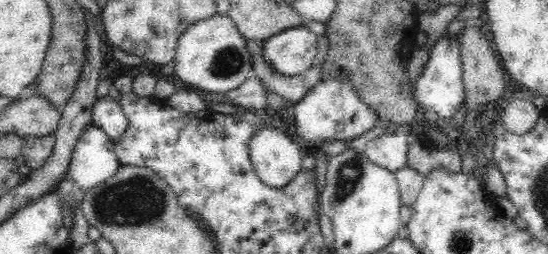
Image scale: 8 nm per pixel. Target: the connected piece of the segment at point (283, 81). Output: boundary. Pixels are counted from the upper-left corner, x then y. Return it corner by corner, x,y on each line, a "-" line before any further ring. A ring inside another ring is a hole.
261,40
254,50
249,49
247,45
247,50
249,50
251,56
253,56
253,75
259,78
259,80
263,82
263,86
267,86
269,91
277,93
277,95
280,95
291,104
296,104
301,101
319,81
322,81
320,68
311,67
298,76
293,77
285,77
275,73
262,61
262,43
263,40

